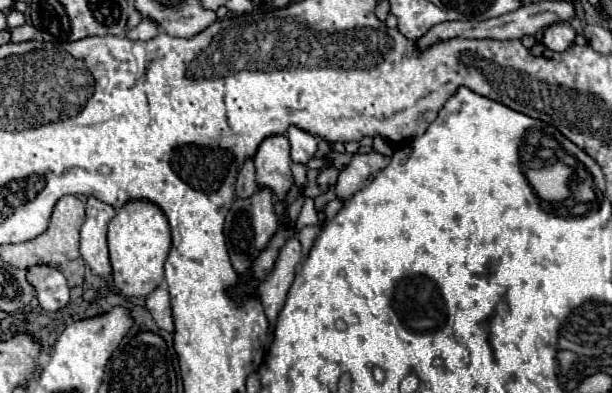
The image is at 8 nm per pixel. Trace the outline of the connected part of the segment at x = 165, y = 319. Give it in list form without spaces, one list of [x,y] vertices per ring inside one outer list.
[[[157,287],[151,295],[147,295],[145,299],[145,307],[147,311],[153,315],[155,323],[159,325],[159,329],[165,331],[173,331],[173,319],[171,319],[171,305],[169,305],[169,293],[165,287]]]

